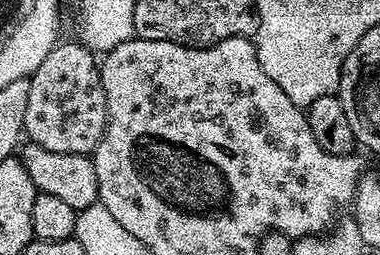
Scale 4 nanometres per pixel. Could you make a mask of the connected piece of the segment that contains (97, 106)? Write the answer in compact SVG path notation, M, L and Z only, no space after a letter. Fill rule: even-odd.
M77 40L74 42L58 41L53 50L47 52L47 60L43 60L43 64L39 64L39 68L35 68L35 72L29 77L24 137L30 142L47 148L50 152L92 155L99 140L105 135L108 117L107 96L103 92L103 80L94 51Z

